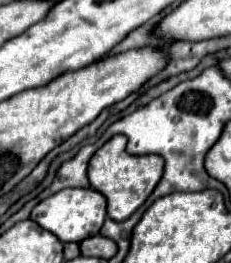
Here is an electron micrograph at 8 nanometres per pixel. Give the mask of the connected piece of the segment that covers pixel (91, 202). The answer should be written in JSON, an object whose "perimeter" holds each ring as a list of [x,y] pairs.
{"perimeter":[[[62,189],[46,197],[44,201],[40,201],[32,209],[30,219],[36,221],[42,229],[54,233],[62,243],[68,243],[68,241],[78,243],[84,237],[92,237],[100,231],[106,219],[106,197],[96,189]]]}

